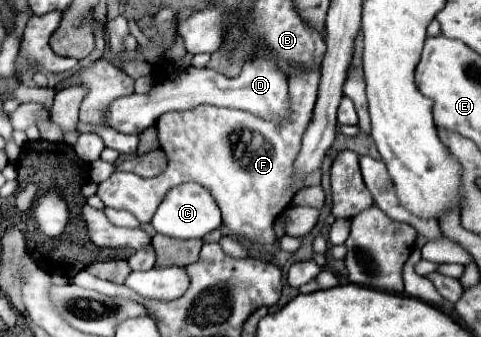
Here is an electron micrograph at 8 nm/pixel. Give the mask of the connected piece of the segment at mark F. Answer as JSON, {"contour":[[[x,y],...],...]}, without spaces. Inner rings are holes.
{"contour":[[[313,67],[301,71],[301,75],[295,73],[289,79],[289,111],[287,119],[279,125],[255,117],[253,113],[210,104],[199,105],[191,111],[169,111],[161,115],[157,131],[161,149],[169,159],[165,173],[153,179],[143,179],[133,173],[115,172],[107,181],[99,183],[97,195],[107,207],[127,209],[141,223],[149,223],[163,201],[163,195],[171,187],[195,181],[215,197],[223,213],[223,223],[235,235],[245,235],[259,243],[273,243],[275,235],[271,225],[295,195],[293,163],[311,123],[319,77],[319,67]]]}

